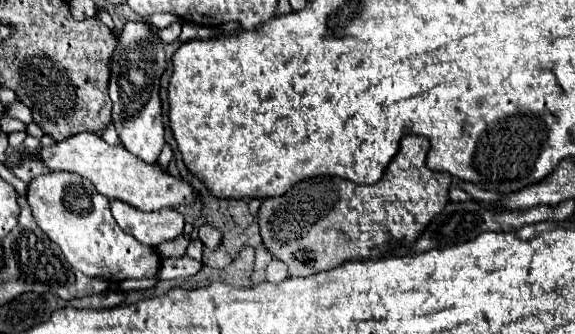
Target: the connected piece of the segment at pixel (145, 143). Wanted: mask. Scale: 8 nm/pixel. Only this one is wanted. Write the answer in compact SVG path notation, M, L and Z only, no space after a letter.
M125 22L109 60L109 96L113 100L113 124L119 132L121 144L143 162L155 162L165 144L159 96L159 82L165 68L167 56L163 40L159 38L159 30L153 24Z

